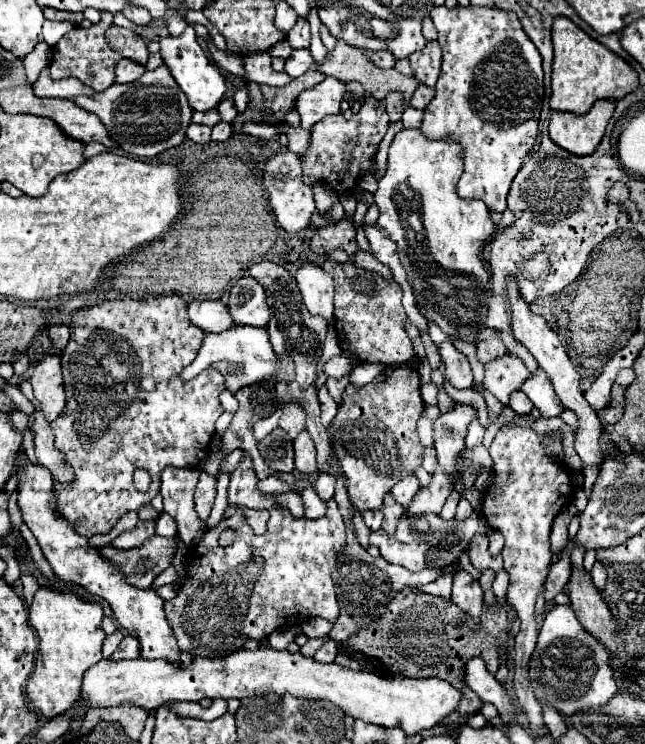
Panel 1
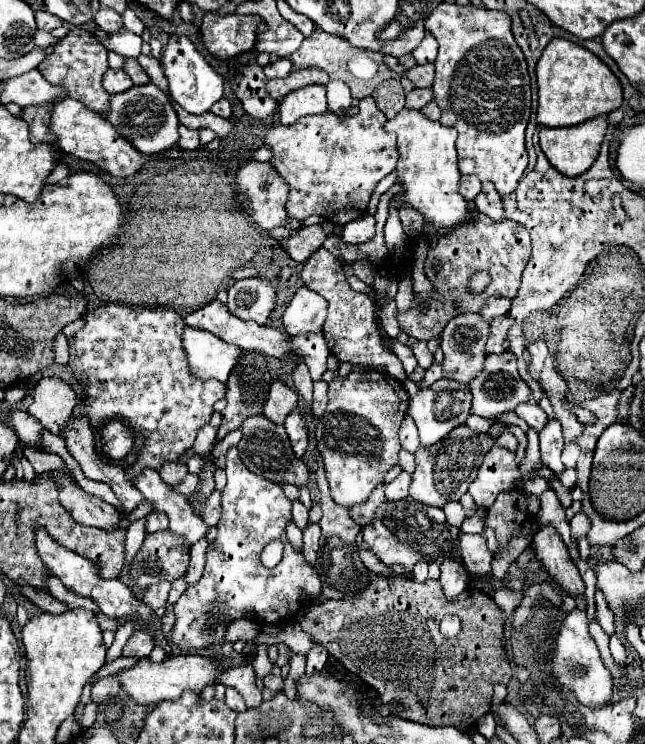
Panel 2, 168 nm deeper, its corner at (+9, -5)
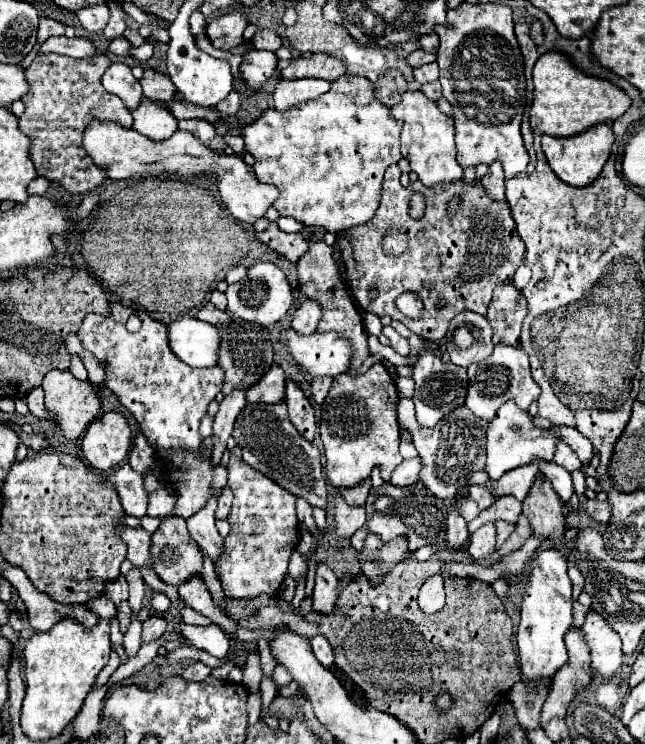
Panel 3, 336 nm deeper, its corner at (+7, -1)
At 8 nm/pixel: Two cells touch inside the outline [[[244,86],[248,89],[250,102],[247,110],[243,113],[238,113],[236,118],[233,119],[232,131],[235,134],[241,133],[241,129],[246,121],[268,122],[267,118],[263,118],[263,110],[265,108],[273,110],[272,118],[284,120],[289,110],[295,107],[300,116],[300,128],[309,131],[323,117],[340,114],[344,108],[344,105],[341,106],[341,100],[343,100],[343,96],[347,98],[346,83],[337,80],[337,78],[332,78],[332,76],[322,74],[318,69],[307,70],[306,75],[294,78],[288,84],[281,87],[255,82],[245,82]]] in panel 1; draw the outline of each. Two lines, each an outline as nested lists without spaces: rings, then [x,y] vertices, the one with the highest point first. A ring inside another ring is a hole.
[[[310,69],[307,70],[306,75],[294,78],[281,87],[245,82],[244,86],[248,89],[250,102],[247,110],[238,113],[236,118],[233,119],[233,133],[241,133],[246,121],[268,122],[267,118],[263,118],[265,108],[273,110],[272,118],[284,120],[289,110],[295,107],[297,96],[308,88],[320,84],[325,78],[326,74],[322,74],[318,69]]]
[[[332,76],[301,92],[295,101],[300,128],[309,131],[323,117],[340,114],[344,108],[341,106],[343,96],[347,98],[346,83]]]

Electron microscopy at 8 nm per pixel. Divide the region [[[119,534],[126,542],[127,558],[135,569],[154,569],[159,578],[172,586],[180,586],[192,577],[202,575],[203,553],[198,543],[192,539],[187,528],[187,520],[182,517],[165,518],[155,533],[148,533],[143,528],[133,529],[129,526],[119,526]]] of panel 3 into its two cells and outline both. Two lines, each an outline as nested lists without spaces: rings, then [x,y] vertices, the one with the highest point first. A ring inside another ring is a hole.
[[[176,516],[165,518],[158,530],[152,533],[151,541],[150,552],[153,558],[153,569],[164,583],[180,586],[192,577],[202,575],[203,553],[198,543],[190,536],[187,520]]]
[[[119,526],[119,534],[126,542],[127,558],[135,569],[153,569],[153,558],[150,552],[151,535],[143,528],[133,529],[129,526]]]

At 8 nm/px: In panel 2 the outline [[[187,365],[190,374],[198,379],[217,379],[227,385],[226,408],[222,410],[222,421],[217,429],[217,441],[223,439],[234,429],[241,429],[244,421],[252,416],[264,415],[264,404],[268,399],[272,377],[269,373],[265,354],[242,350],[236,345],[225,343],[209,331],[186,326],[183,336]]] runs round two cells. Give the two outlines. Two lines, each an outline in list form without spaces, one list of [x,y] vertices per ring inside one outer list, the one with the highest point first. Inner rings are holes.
[[[186,326],[183,336],[190,374],[198,379],[217,379],[226,384],[243,350],[225,343],[209,331]]]
[[[243,350],[239,363],[236,364],[235,371],[232,371],[228,378],[225,399],[226,408],[222,410],[222,421],[217,429],[217,441],[223,439],[234,429],[241,429],[244,421],[252,416],[264,415],[264,404],[268,399],[272,377],[269,373],[265,354],[257,351]]]

